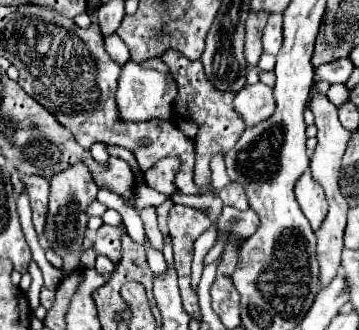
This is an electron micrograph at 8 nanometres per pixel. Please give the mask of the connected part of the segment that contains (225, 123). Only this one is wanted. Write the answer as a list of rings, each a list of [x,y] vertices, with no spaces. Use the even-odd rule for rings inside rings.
[[[167,50],[161,60],[169,66],[177,86],[179,86],[179,96],[173,102],[173,110],[179,116],[189,116],[199,124],[199,132],[197,132],[197,162],[195,162],[195,184],[199,188],[205,188],[211,182],[211,168],[209,162],[213,158],[213,154],[227,154],[235,142],[239,140],[239,136],[245,132],[245,122],[243,118],[235,112],[233,108],[233,98],[235,92],[219,92],[205,76],[203,72],[203,64],[191,62],[189,58],[185,58],[181,52],[177,50]]]

